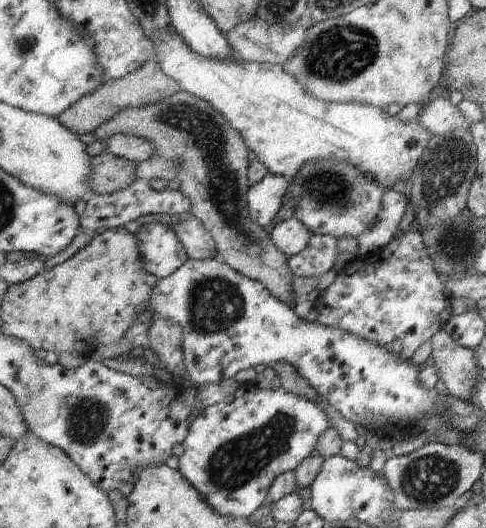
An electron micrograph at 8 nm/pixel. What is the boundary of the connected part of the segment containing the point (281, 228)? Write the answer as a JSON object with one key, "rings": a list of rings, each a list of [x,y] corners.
{"rings":[[[299,218],[280,222],[270,231],[275,245],[288,257],[305,251],[314,236]]]}

